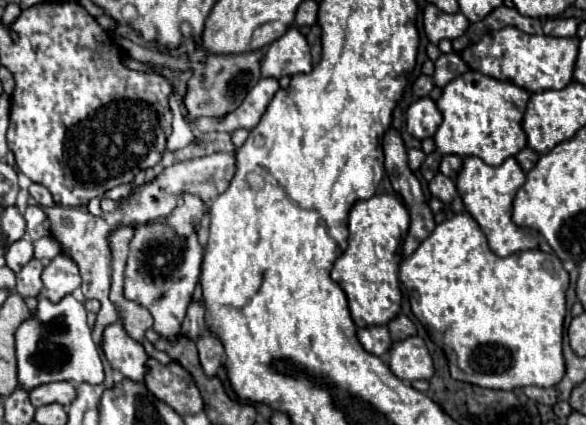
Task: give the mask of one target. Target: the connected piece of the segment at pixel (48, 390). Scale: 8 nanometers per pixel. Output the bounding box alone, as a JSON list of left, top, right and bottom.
[28,381,76,407]

